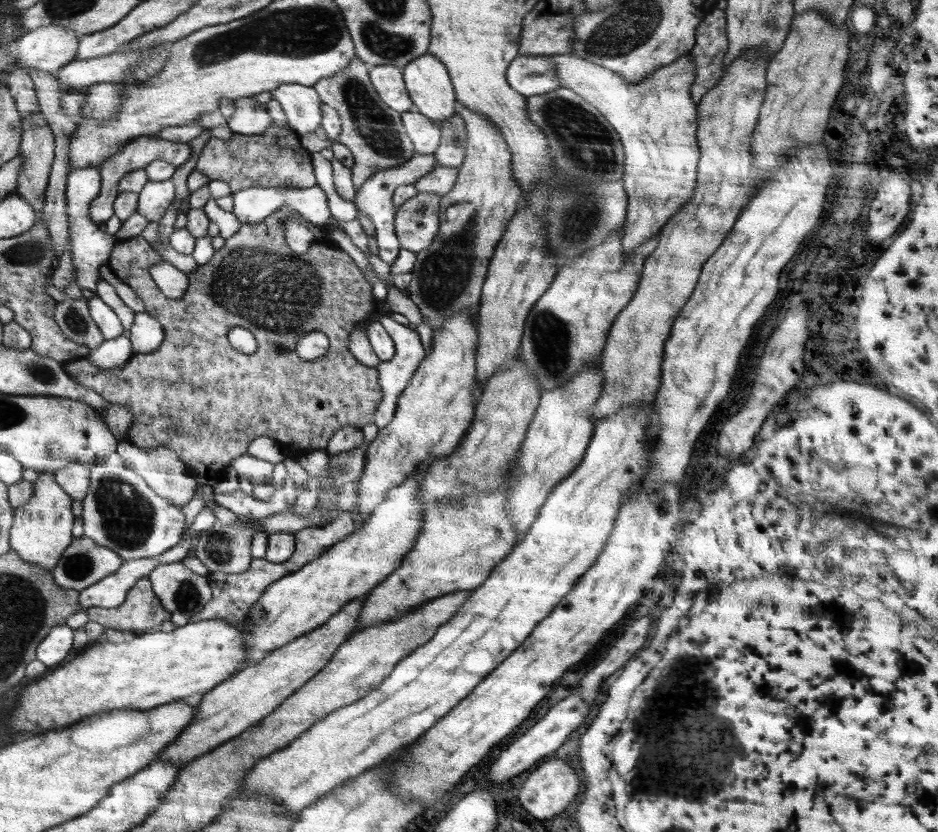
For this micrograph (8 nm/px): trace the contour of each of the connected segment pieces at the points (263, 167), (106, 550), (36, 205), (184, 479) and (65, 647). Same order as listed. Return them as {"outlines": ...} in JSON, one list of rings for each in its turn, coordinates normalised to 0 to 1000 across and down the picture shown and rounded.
{"outlines":[[[[292,145],[274,162],[249,160],[243,168],[225,165],[212,186],[208,206],[224,216],[241,219],[247,232],[269,224],[324,227],[337,222],[332,184],[322,177],[320,163],[308,151]]],[[[87,644],[69,661],[55,690],[62,703],[86,712],[124,689],[132,674],[125,662]]],[[[42,132],[41,137],[33,137],[29,142],[22,143],[26,151],[22,165],[23,204],[19,209],[21,215],[17,232],[28,240],[28,244],[34,245],[36,254],[43,256],[48,249],[48,232],[52,222],[52,210],[55,208],[58,195],[58,163],[52,151],[51,143]]],[[[130,529],[125,535],[125,544],[139,563],[142,563],[157,579],[157,583],[168,596],[183,602],[183,606],[192,611],[209,594],[213,585],[210,575],[198,566],[197,558],[181,537],[167,536],[156,541],[139,532],[136,529]]],[[[70,750],[58,752],[55,760],[41,776],[39,793],[51,803],[55,803],[55,798],[66,796],[77,779],[77,767],[79,767],[77,754]]]]}

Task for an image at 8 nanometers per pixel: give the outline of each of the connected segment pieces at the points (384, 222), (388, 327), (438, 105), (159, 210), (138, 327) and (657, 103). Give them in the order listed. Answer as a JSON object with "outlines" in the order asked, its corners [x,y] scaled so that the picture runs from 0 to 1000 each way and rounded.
{"outlines":[[[[442,186],[439,191],[432,195],[426,201],[420,201],[418,203],[412,203],[409,206],[403,206],[397,215],[392,215],[387,221],[385,228],[382,228],[378,239],[377,248],[380,248],[380,255],[388,256],[396,262],[397,269],[400,272],[400,288],[404,298],[404,309],[416,320],[422,313],[424,304],[426,303],[428,296],[421,280],[421,257],[418,244],[418,237],[423,224],[430,221],[440,221],[451,210],[463,203],[465,200],[465,192],[463,186],[448,188]]],[[[414,377],[407,380],[404,383],[404,387],[420,410],[421,424],[416,433],[405,434],[400,441],[403,446],[403,462],[406,464],[408,474],[407,481],[399,496],[400,504],[398,510],[403,518],[407,517],[407,514],[412,514],[414,508],[419,504],[423,492],[424,480],[426,478],[429,470],[435,464],[436,457],[439,454],[439,451],[443,447],[443,444],[453,429],[452,416],[448,410],[446,400],[439,398],[437,393],[418,385]]],[[[458,64],[450,65],[430,82],[433,108],[440,123],[441,132],[467,149],[480,142],[486,135],[485,108],[475,78]]],[[[183,216],[158,219],[149,232],[146,256],[157,264],[168,266],[177,258],[179,250],[187,239],[187,222]]],[[[156,374],[144,376],[143,387],[136,400],[144,425],[164,423],[172,416],[176,403],[171,387]]],[[[735,64],[728,65],[725,70],[722,70],[719,75],[710,77],[708,79],[703,79],[695,89],[690,89],[689,94],[686,94],[682,99],[667,99],[666,94],[663,94],[662,89],[648,84],[642,79],[638,79],[632,75],[627,75],[623,70],[616,70],[610,65],[608,66],[582,66],[586,69],[592,75],[592,85],[594,87],[597,101],[599,105],[611,108],[615,111],[620,118],[624,118],[630,126],[633,126],[640,137],[643,137],[645,143],[655,153],[655,156],[659,160],[659,165],[663,171],[664,183],[665,183],[665,214],[664,225],[667,230],[670,238],[670,248],[666,268],[664,269],[664,282],[663,300],[666,305],[671,305],[677,298],[680,298],[684,292],[691,291],[697,282],[701,281],[704,276],[727,249],[736,242],[738,234],[740,233],[740,227],[742,225],[742,204],[744,201],[744,192],[746,189],[746,180],[744,180],[744,171],[742,168],[743,163],[743,126],[740,125],[739,118],[737,117],[736,109],[741,95],[741,79],[739,75],[735,71]]]]}

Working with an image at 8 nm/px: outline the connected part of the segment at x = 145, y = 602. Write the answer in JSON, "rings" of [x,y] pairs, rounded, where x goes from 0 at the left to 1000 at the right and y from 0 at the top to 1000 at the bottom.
{"rings":[[[157,692],[145,700],[128,728],[124,731],[97,728],[93,733],[93,739],[94,746],[98,745],[112,755],[140,758],[144,762],[166,757],[174,748],[182,745],[182,737],[171,726]]]}

